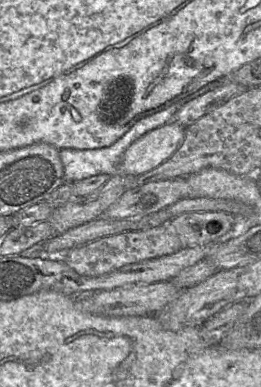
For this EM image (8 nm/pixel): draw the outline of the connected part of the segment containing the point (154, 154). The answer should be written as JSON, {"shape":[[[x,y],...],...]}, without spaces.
{"shape":[[[177,121],[149,131],[126,149],[119,173],[139,176],[154,169],[176,152],[184,138],[185,127]]]}

